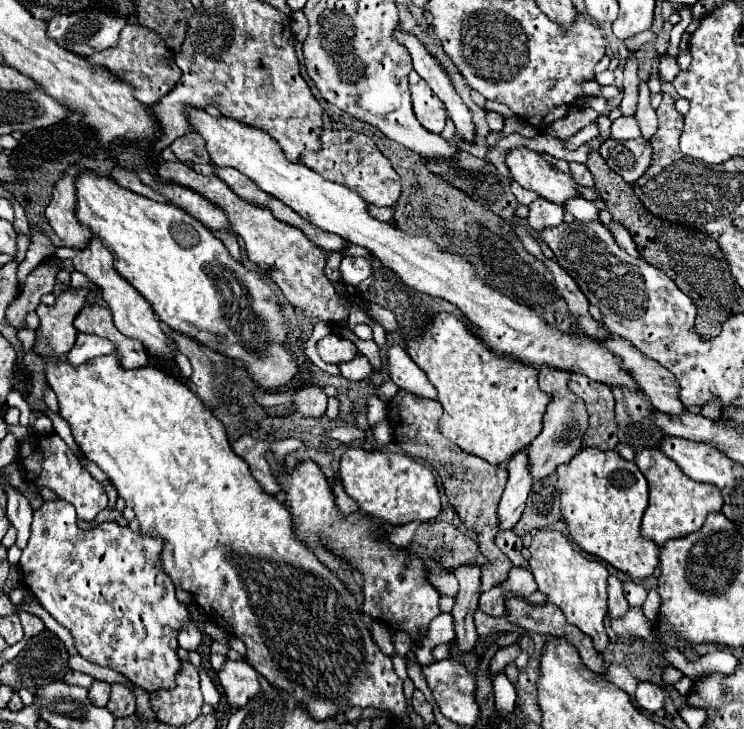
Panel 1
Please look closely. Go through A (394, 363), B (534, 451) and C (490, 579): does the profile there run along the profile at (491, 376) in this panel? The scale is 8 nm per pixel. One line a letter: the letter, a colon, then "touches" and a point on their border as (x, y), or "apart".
A: touches (421, 370)
B: touches (546, 406)
C: touches (455, 442)

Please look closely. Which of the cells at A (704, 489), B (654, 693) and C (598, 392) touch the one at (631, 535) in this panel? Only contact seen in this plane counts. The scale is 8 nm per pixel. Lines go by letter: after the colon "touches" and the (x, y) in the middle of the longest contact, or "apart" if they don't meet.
A: touches (647, 506)
B: apart
C: touches (598, 448)

